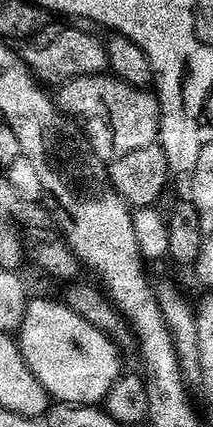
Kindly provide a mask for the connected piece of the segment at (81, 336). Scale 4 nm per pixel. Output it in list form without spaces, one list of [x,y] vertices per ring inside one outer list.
[[[57,300],[30,301],[19,325],[20,332],[19,347],[26,367],[36,385],[40,389],[42,386],[53,400],[61,404],[93,404],[104,399],[111,385],[108,374],[114,347],[101,330],[83,320],[83,316],[76,314],[64,301]]]

